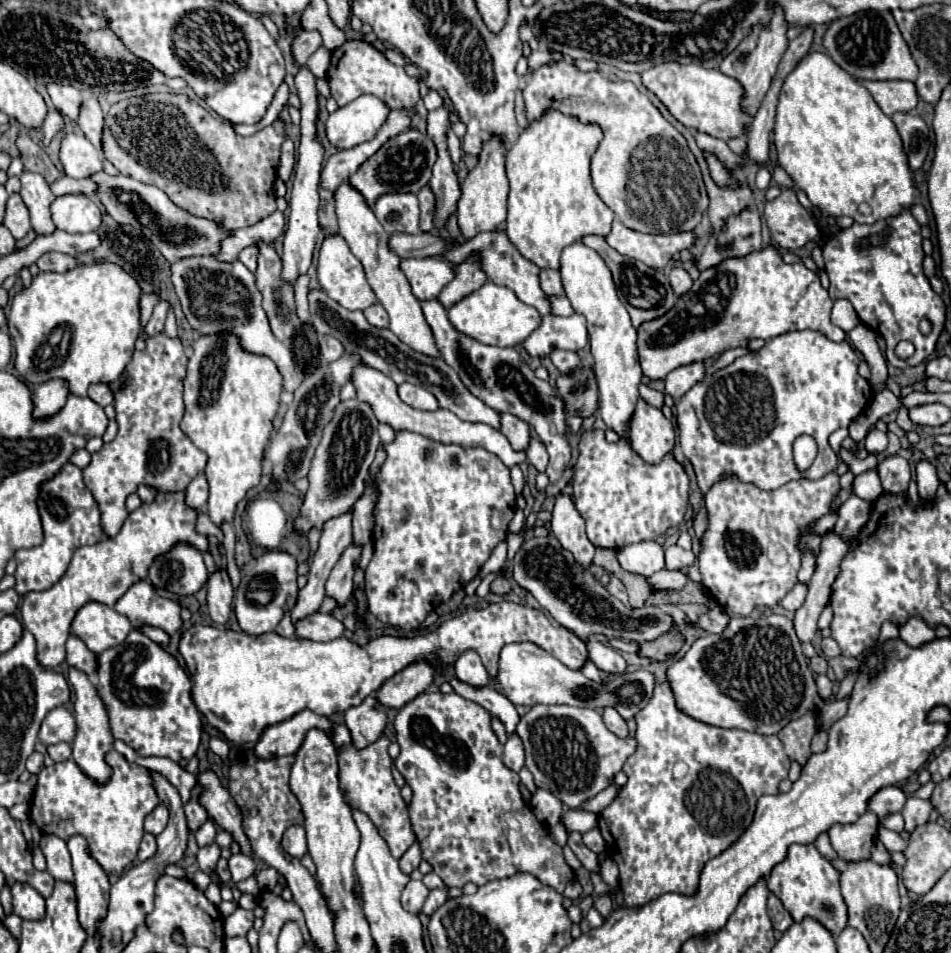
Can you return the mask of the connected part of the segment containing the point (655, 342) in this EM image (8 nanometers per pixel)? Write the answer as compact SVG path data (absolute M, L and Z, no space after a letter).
M770 245L738 259L724 259L722 263L718 263L718 267L710 267L702 271L700 277L694 281L692 289L686 295L680 295L678 303L666 315L652 321L644 321L636 329L638 359L644 375L656 381L656 379L664 379L676 367L694 361L706 361L732 347L744 347L752 337L762 337L764 341L768 341L788 331L812 329L812 331L820 331L832 341L844 341L846 333L830 323L830 309L832 309L832 299L828 297L828 291L820 285L818 275L806 269L804 263L786 265L778 249Z

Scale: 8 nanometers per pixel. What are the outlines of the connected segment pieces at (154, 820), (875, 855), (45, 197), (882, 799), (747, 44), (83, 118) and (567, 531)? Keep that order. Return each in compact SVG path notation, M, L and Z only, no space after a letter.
M160 803L160 805L146 817L146 821L144 821L144 829L146 829L148 833L158 835L158 833L164 831L166 823L168 823L168 811L166 811L166 805Z
M874 843L874 847L872 847L872 855L870 855L876 863L880 863L880 865L886 865L886 863L892 863L890 861L890 853L888 851L884 851L884 845L882 843Z
M24 171L20 175L20 181L22 181L20 197L24 199L30 211L30 221L32 221L34 231L38 235L50 235L56 229L50 215L50 203L54 201L50 183L42 175L32 173L32 171Z
M882 787L882 791L876 791L868 799L868 809L882 819L890 813L902 811L904 803L906 803L906 795L898 787Z
M770 3L770 7L774 11L770 23L768 25L758 23L758 27L752 27L750 35L746 35L746 39L742 39L742 43L738 43L738 47L730 55L726 55L724 61L720 63L720 71L724 75L738 79L742 83L742 87L746 89L744 107L750 115L754 115L758 111L758 105L762 103L766 91L770 89L772 77L776 75L776 69L778 69L778 63L788 47L788 37L786 37L788 23L784 19L784 11L782 11L782 7L778 7L778 3Z
M88 97L82 101L82 107L80 107L80 115L78 115L78 125L80 129L84 131L84 135L88 137L88 141L92 141L92 145L96 149L102 149L102 125L104 125L104 119L102 119L102 109L96 101L96 97Z
M568 493L556 495L550 525L554 537L562 543L562 547L568 549L580 565L590 567L596 547L588 541L584 531L584 519L574 507L574 501Z

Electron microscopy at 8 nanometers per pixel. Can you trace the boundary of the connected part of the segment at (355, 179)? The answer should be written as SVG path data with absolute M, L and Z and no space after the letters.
M410 127L388 139L370 159L366 159L366 163L362 163L362 167L350 175L350 185L364 195L368 205L372 205L384 193L418 193L424 185L428 185L436 159L438 153L434 141L418 129Z

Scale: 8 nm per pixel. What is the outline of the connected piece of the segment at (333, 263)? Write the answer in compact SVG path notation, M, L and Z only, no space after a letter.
M328 235L320 247L320 257L318 257L318 281L320 287L342 307L346 309L366 309L372 303L376 303L376 295L372 287L366 283L366 275L362 271L362 263L354 259L350 247L346 247L346 241L342 235Z

